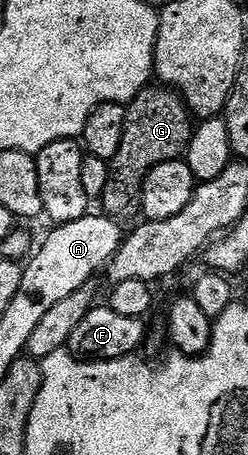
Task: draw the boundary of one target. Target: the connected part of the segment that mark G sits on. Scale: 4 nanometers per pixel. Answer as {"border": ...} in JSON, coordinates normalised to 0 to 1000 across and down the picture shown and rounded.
{"border":[[[609,185],[565,200],[508,233],[500,308],[484,308],[484,334],[444,356],[435,413],[411,424],[407,459],[464,484],[552,473],[573,457],[573,407],[597,378],[637,356],[722,354],[786,284],[766,240],[718,200],[649,185]]]}

